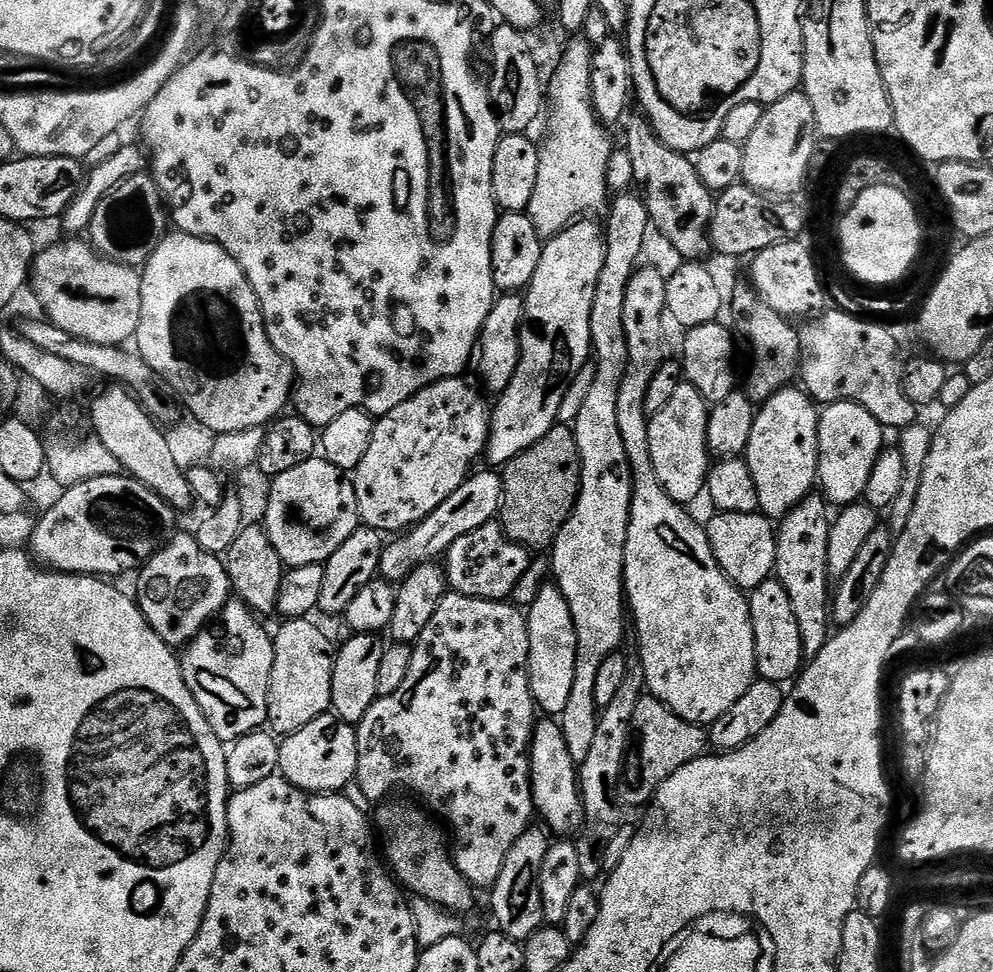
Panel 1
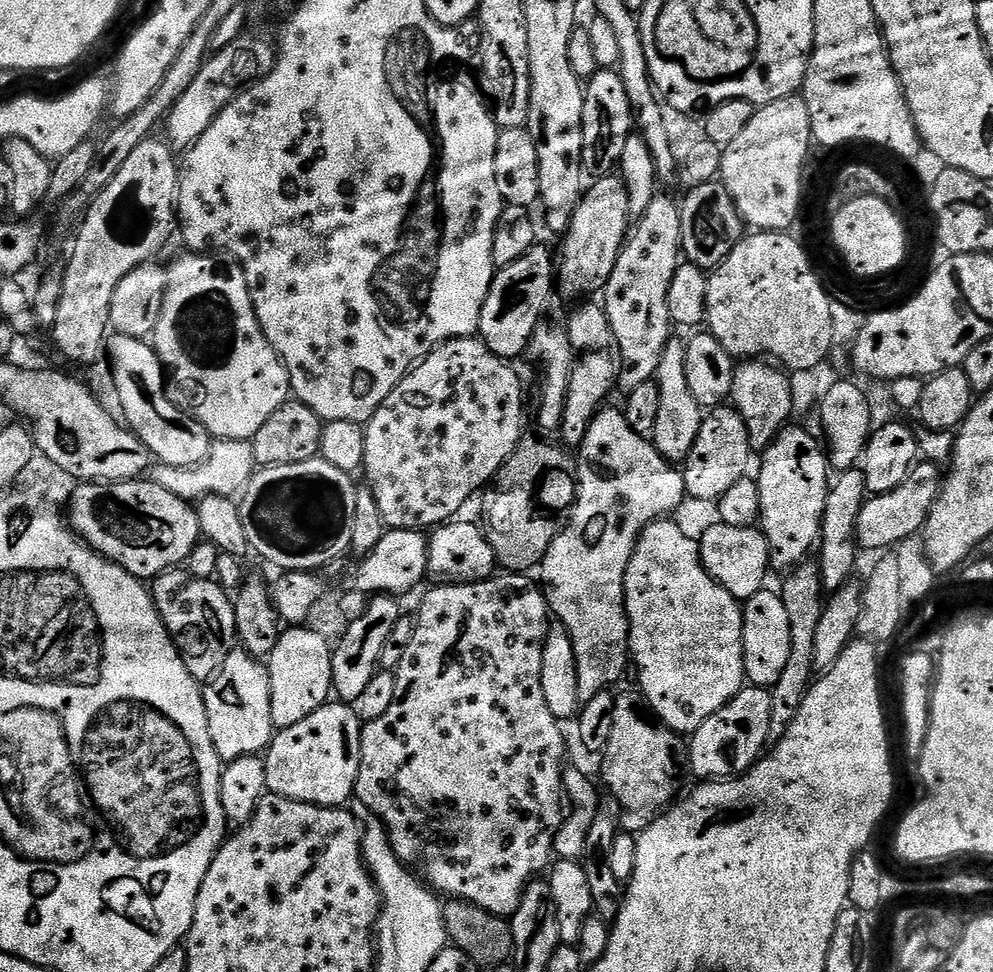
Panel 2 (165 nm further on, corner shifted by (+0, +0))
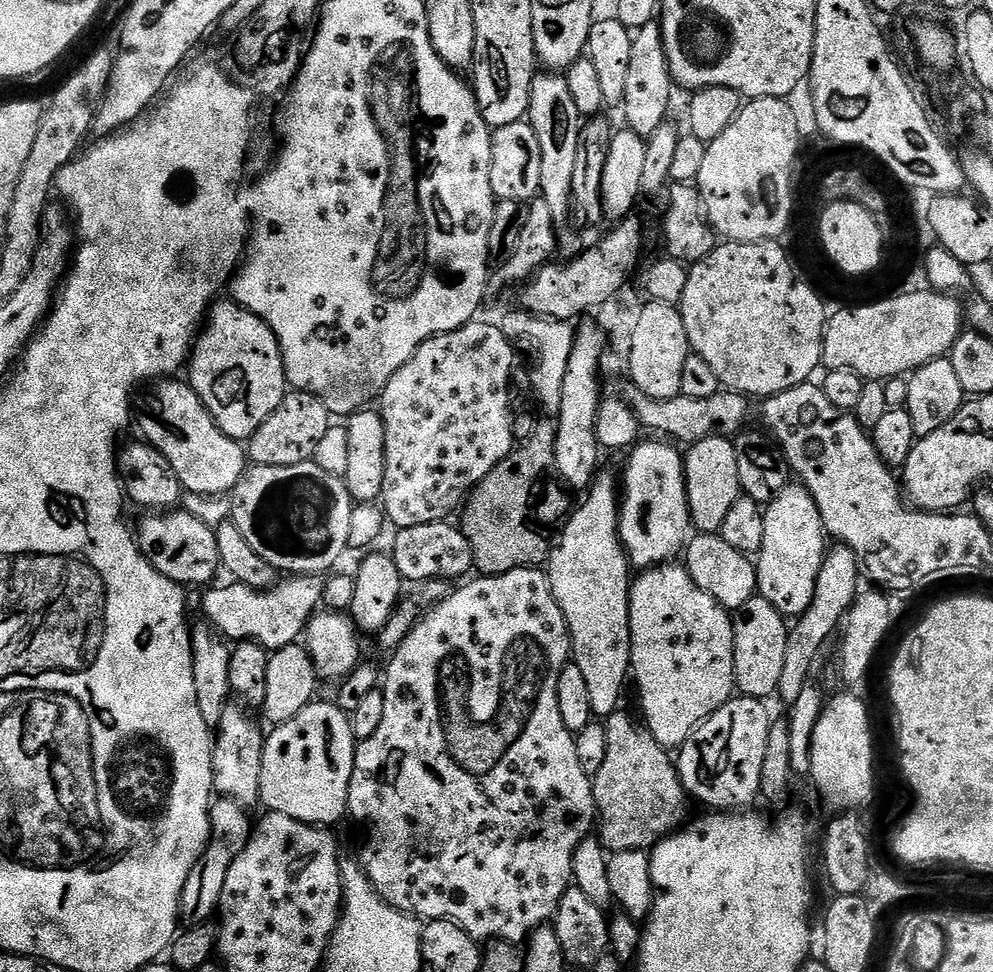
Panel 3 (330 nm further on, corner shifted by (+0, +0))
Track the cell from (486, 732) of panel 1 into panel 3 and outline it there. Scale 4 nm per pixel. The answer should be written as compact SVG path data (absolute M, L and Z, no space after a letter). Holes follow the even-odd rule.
M533 566L531 568L515 568L506 574L498 574L497 576L477 575L475 579L469 579L467 582L464 582L469 582L469 584L461 583L459 585L461 588L457 592L456 589L449 591L443 600L433 603L431 605L432 609L425 616L423 613L417 619L416 623L408 631L408 637L391 653L392 661L389 662L388 668L386 664L386 671L382 676L382 691L386 698L386 706L382 713L382 723L378 726L378 730L374 730L374 734L370 734L370 738L359 741L356 746L354 774L350 778L350 786L348 787L348 816L350 820L353 820L360 827L360 832L364 835L364 845L361 846L360 853L358 853L360 867L364 869L366 878L372 883L373 890L386 903L394 906L400 912L405 912L407 916L415 916L424 922L438 919L454 922L477 942L505 940L507 944L520 946L527 941L528 937L537 928L545 927L555 917L558 910L558 902L562 902L562 894L566 894L566 890L573 883L572 863L574 862L575 850L578 849L579 844L584 839L590 836L598 817L596 815L596 803L594 802L594 790L592 789L592 776L578 762L576 736L566 726L566 722L562 722L562 710L558 710L558 678L562 678L562 670L570 662L572 635L568 632L566 618L554 598L547 575L539 567Z

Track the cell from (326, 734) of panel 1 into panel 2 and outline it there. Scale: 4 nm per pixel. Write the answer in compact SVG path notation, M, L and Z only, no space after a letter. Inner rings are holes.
M344 702L323 704L310 718L302 718L298 726L281 728L273 735L263 757L266 766L266 786L273 796L285 796L307 804L320 804L324 808L338 808L353 799L356 779L360 769L360 733L362 721L356 716L355 707Z

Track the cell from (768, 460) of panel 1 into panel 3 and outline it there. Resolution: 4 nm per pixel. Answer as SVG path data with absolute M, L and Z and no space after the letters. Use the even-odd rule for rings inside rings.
M789 482L764 508L766 530L762 546L755 557L756 591L774 610L786 618L798 618L814 602L814 586L818 586L818 570L826 555L826 533L822 514L814 498L799 482Z

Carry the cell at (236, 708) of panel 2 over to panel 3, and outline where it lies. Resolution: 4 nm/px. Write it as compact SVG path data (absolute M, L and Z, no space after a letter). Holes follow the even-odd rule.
M230 706L222 714L220 727L214 732L212 750L212 786L221 797L236 800L252 810L260 804L260 779L262 778L262 754L265 733L256 729L256 724L247 716L247 711Z

